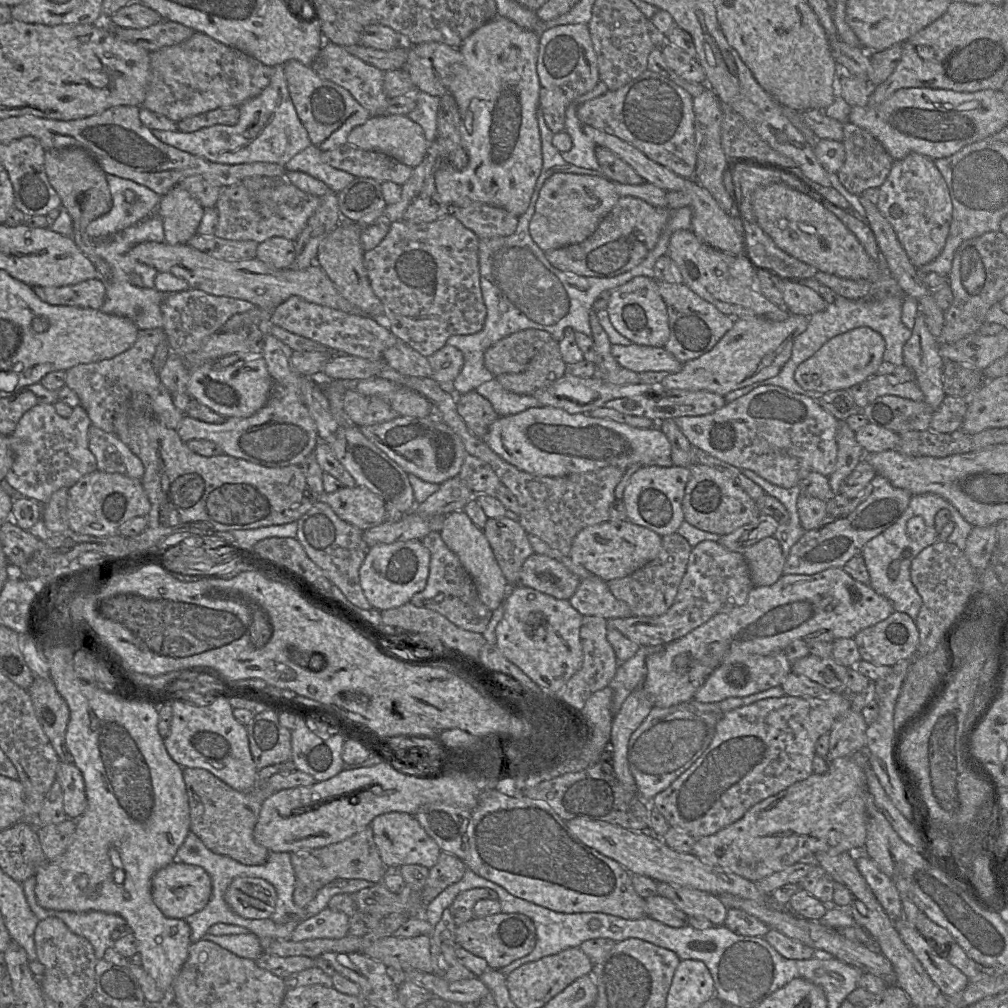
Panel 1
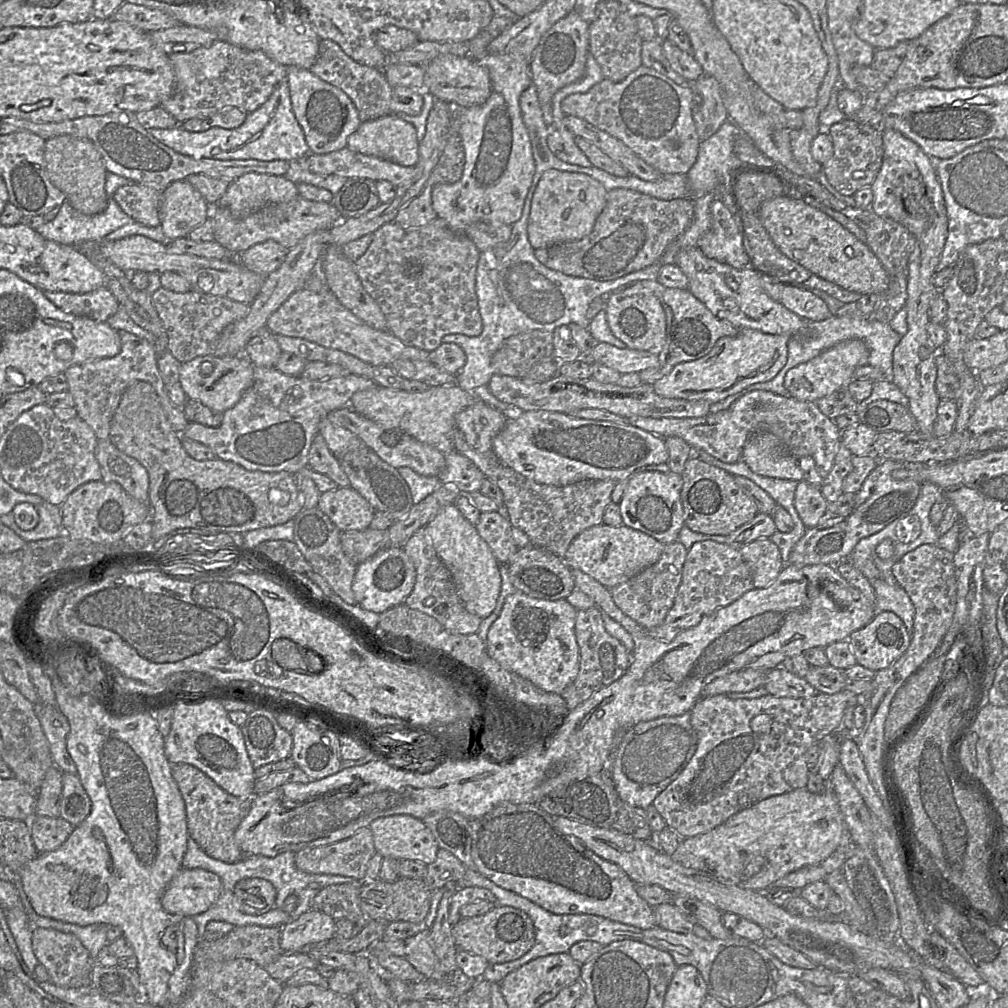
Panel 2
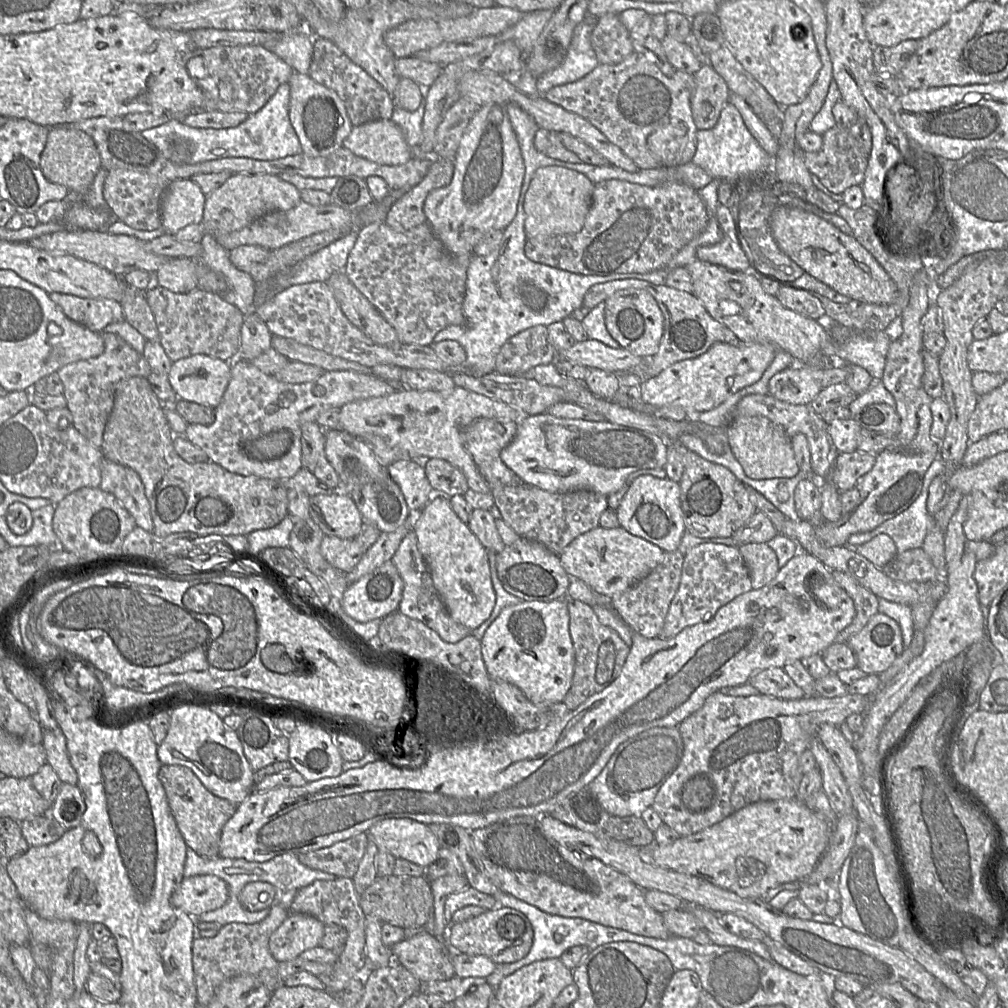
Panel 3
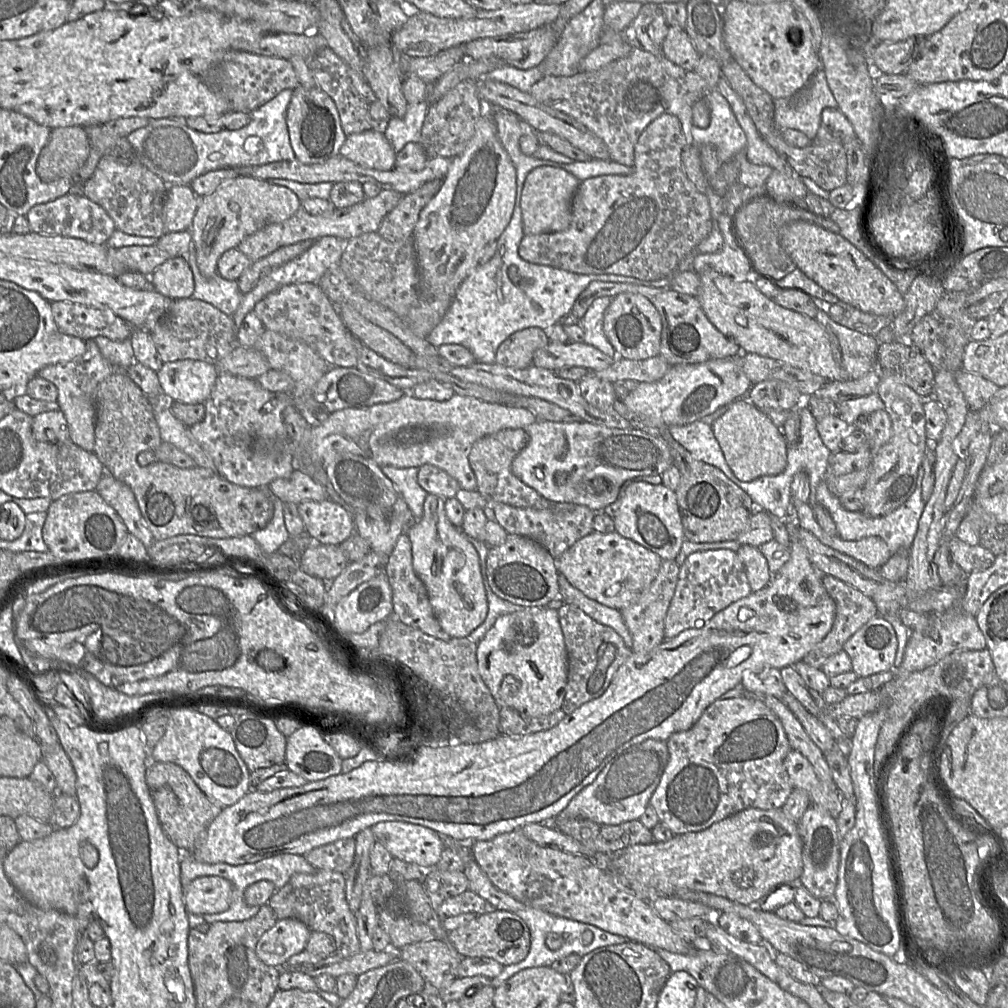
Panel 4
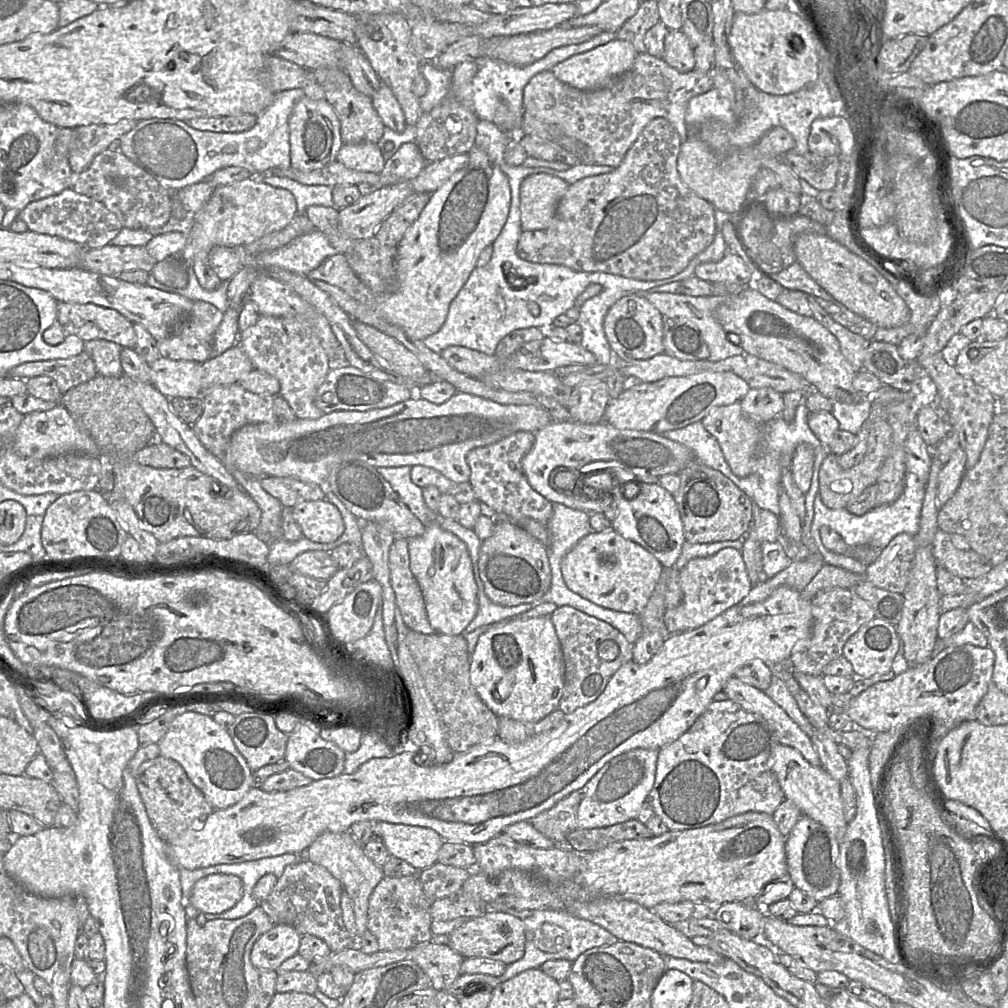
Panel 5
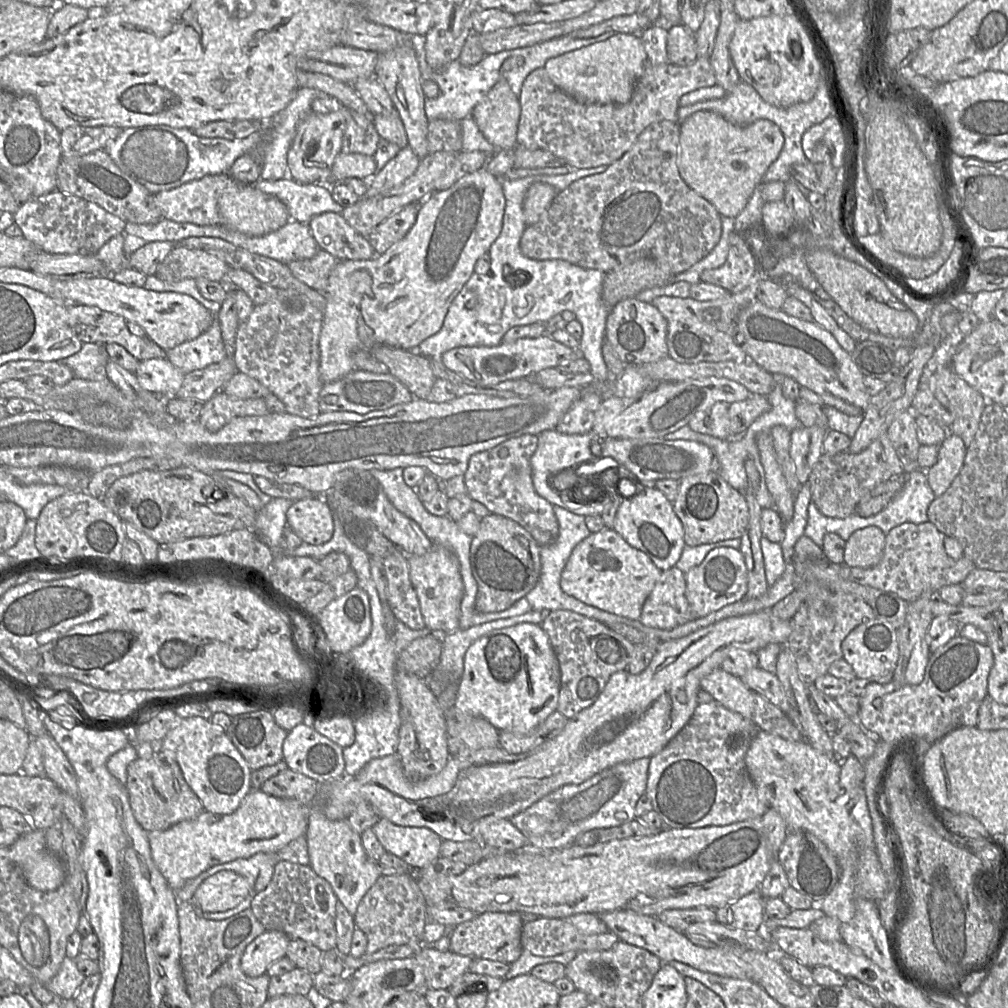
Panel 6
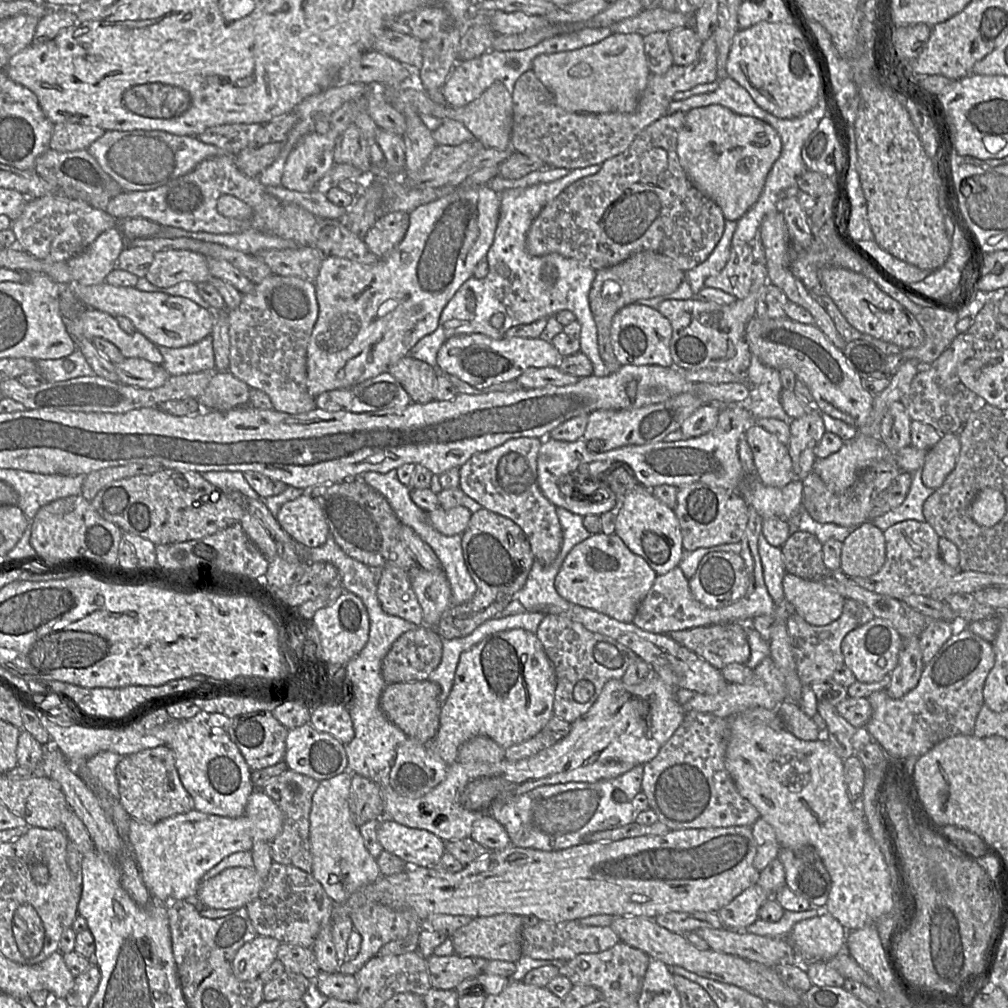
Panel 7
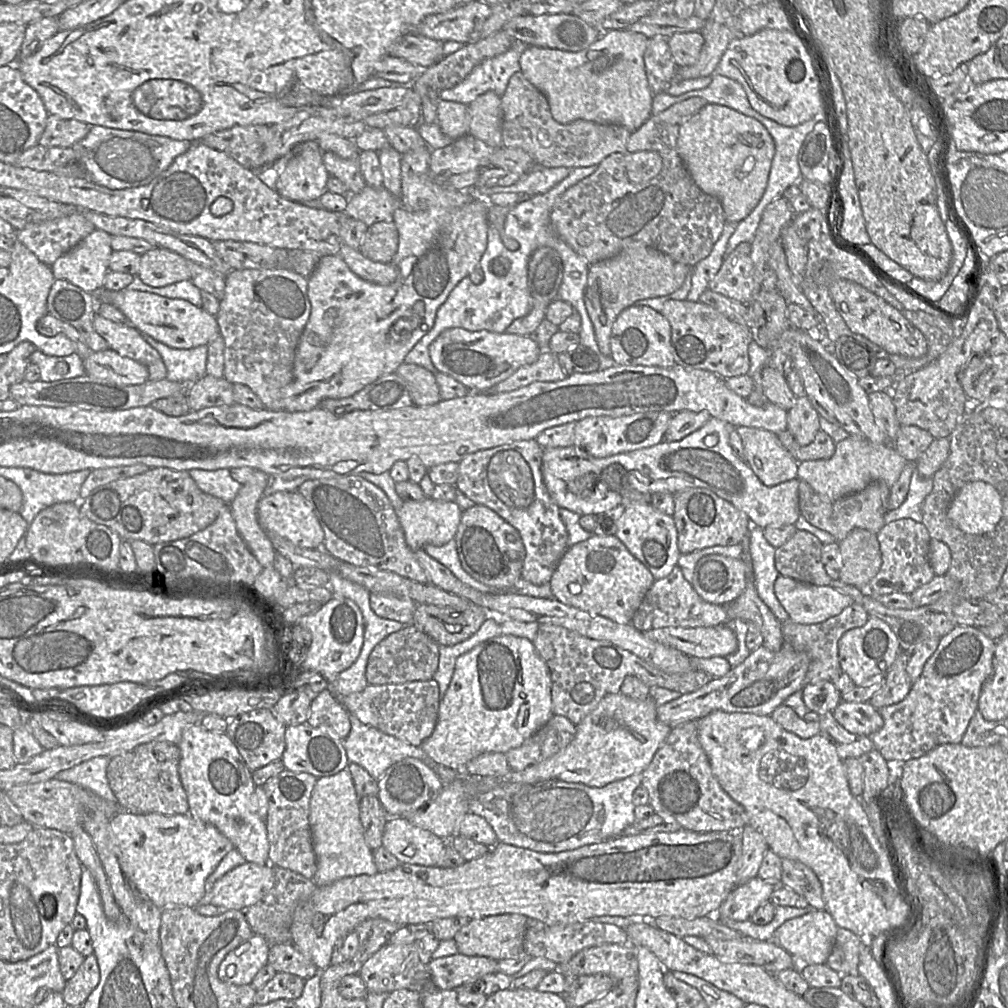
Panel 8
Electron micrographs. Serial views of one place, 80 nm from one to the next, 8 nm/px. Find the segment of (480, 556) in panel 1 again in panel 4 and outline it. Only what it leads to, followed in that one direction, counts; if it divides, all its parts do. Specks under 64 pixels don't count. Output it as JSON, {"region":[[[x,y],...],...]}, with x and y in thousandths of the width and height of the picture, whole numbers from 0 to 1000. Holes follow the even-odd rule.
{"region":[[[424,490],[420,512],[402,529],[407,534],[409,563],[421,579],[438,623],[447,633],[464,632],[483,612],[484,596],[477,570],[476,554],[466,535],[441,510],[443,494]]]}

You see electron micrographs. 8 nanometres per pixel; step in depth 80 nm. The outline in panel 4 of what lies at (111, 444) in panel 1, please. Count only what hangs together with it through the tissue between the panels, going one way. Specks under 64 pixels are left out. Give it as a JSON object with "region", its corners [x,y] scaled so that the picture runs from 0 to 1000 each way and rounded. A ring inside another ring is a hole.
{"region":[[[105,468],[97,478],[94,487],[116,508],[128,530],[137,534],[146,545],[151,542],[155,536],[146,524],[128,482]]]}

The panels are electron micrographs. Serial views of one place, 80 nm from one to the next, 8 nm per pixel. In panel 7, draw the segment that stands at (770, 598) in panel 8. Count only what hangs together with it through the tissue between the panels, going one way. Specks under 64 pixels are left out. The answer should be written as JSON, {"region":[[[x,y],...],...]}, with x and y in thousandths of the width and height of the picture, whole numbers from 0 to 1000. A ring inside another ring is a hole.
{"region":[[[757,531],[752,537],[752,547],[757,563],[757,572],[761,585],[769,599],[778,597],[777,574],[780,565],[777,558],[775,543],[762,539]]]}

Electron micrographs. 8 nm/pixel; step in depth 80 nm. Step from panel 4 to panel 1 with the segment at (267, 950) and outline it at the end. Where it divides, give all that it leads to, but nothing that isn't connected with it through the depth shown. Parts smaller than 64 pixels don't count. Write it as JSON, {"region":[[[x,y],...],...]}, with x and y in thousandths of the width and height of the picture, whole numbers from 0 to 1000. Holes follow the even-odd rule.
{"region":[[[322,901],[313,908],[306,908],[292,921],[288,933],[297,935],[314,931],[336,932],[345,928],[347,909],[337,904]]]}

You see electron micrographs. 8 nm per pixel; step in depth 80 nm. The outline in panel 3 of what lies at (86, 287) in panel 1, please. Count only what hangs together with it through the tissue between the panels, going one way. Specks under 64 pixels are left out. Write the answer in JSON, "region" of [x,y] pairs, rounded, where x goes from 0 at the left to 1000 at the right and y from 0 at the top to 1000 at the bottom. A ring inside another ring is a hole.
{"region":[[[51,291],[49,295],[68,316],[92,329],[101,330],[105,323],[124,317],[119,301],[111,297],[79,296],[60,291]]]}

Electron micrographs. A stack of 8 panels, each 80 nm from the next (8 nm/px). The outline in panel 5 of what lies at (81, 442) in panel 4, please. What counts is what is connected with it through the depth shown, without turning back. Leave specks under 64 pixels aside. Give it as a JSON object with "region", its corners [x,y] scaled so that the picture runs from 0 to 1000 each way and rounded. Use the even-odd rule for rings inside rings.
{"region":[[[81,348],[77,353],[66,356],[54,356],[44,358],[26,359],[14,364],[7,374],[28,377],[32,374],[48,373],[51,374],[57,381],[61,391],[64,391],[71,385],[74,385],[82,380],[96,374],[96,368],[91,355]]]}

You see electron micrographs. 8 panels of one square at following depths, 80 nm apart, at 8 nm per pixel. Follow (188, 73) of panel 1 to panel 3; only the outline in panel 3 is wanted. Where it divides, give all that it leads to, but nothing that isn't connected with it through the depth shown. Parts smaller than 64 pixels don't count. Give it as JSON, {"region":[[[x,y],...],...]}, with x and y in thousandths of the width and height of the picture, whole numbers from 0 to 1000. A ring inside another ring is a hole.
{"region":[[[217,46],[196,51],[187,61],[187,71],[193,78],[205,97],[205,109],[242,111],[249,114],[258,109],[272,94],[279,83],[286,82],[292,71],[278,57],[262,46]]]}

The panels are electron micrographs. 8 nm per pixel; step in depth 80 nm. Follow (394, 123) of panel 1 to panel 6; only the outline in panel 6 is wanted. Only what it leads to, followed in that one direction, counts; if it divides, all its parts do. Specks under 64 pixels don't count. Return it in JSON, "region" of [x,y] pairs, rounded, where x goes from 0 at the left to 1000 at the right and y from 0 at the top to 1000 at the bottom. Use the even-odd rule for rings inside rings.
{"region":[[[337,151],[327,169],[327,177],[330,182],[342,181],[347,177],[366,179],[374,170],[371,155]]]}

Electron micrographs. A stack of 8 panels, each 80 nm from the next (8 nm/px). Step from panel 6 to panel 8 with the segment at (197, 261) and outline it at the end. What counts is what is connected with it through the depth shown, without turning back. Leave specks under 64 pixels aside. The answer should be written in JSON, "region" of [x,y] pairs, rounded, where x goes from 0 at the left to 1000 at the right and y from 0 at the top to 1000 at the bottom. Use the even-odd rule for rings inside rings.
{"region":[[[153,245],[139,253],[136,275],[151,285],[163,285],[189,276],[190,259],[160,246]]]}

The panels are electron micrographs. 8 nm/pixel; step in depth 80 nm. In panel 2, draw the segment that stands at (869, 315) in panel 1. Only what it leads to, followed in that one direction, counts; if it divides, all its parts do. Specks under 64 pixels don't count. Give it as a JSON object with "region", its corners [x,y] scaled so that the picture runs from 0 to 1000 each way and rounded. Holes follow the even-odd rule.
{"region":[[[826,313],[815,318],[801,318],[800,322],[791,331],[784,334],[781,359],[767,376],[746,381],[734,389],[705,401],[703,411],[723,405],[733,394],[747,387],[761,387],[772,392],[781,393],[781,387],[778,384],[778,375],[785,365],[811,354],[816,348],[838,337],[855,337],[862,347],[861,362],[873,366],[881,375],[884,373],[886,364],[886,348],[894,335],[895,333],[888,329],[882,320],[871,318],[859,318],[852,315],[830,314]]]}

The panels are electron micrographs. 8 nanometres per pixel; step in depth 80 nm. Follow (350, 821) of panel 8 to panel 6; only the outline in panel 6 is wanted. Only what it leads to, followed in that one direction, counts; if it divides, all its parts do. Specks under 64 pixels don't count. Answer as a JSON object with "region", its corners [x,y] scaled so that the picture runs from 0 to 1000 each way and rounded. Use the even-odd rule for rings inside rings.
{"region":[[[321,791],[318,796],[315,795],[308,800],[306,818],[303,826],[308,852],[307,858],[315,869],[322,872],[328,878],[335,894],[351,909],[357,894],[379,866],[375,855],[369,853],[362,845],[358,828],[348,821],[344,813],[327,813],[323,811],[321,807],[321,797],[323,794],[324,792]]]}

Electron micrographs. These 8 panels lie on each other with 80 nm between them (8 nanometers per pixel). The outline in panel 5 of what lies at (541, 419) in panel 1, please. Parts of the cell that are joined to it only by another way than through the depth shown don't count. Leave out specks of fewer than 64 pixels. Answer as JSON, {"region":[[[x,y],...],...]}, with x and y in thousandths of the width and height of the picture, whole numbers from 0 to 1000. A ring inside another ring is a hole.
{"region":[[[567,417],[549,418],[546,421],[532,428],[531,435],[532,437],[531,437],[531,440],[529,444],[518,456],[518,465],[526,482],[547,499],[558,500],[560,502],[582,509],[584,511],[588,509],[597,509],[600,507],[600,505],[603,502],[605,502],[605,500],[609,497],[609,492],[607,491],[607,487],[605,486],[608,485],[609,481],[611,480],[613,476],[614,478],[617,479],[625,475],[633,475],[633,474],[638,474],[638,473],[653,473],[654,474],[661,470],[673,470],[682,462],[682,460],[687,455],[689,455],[687,447],[684,444],[682,444],[676,439],[670,438],[668,437],[664,437],[658,432],[641,429],[641,428],[613,426],[601,419],[594,419],[591,421],[580,421],[580,420],[571,419]],[[574,478],[577,482],[581,479],[583,480],[583,485],[581,485],[581,492],[587,493],[587,498],[576,498],[576,497],[569,496],[569,495],[573,495]]]}

